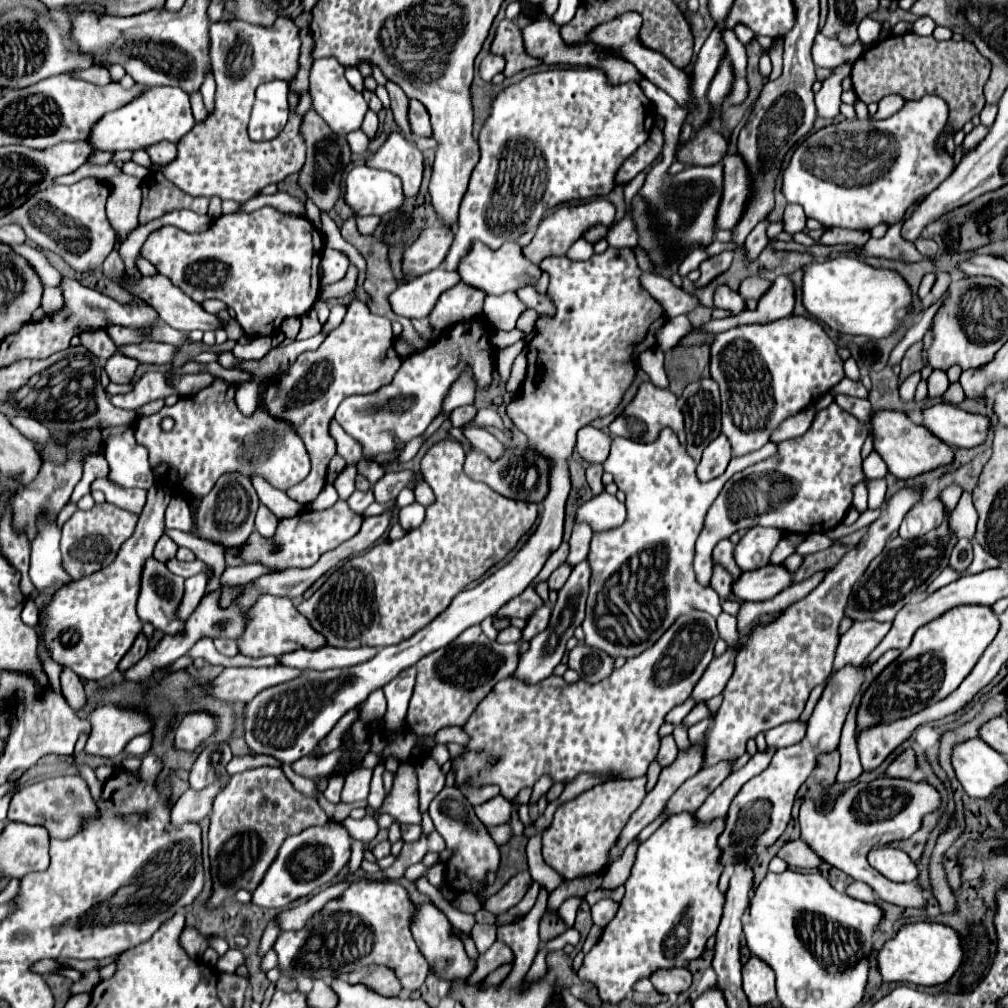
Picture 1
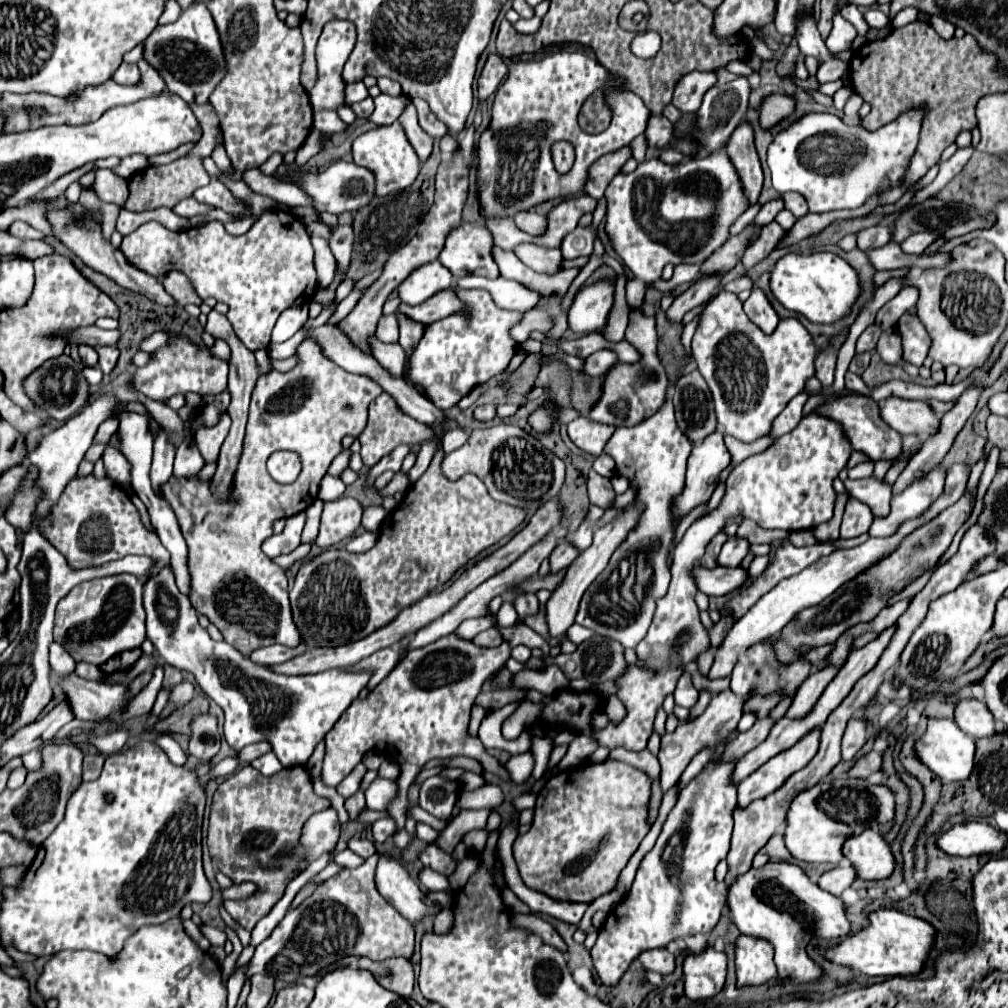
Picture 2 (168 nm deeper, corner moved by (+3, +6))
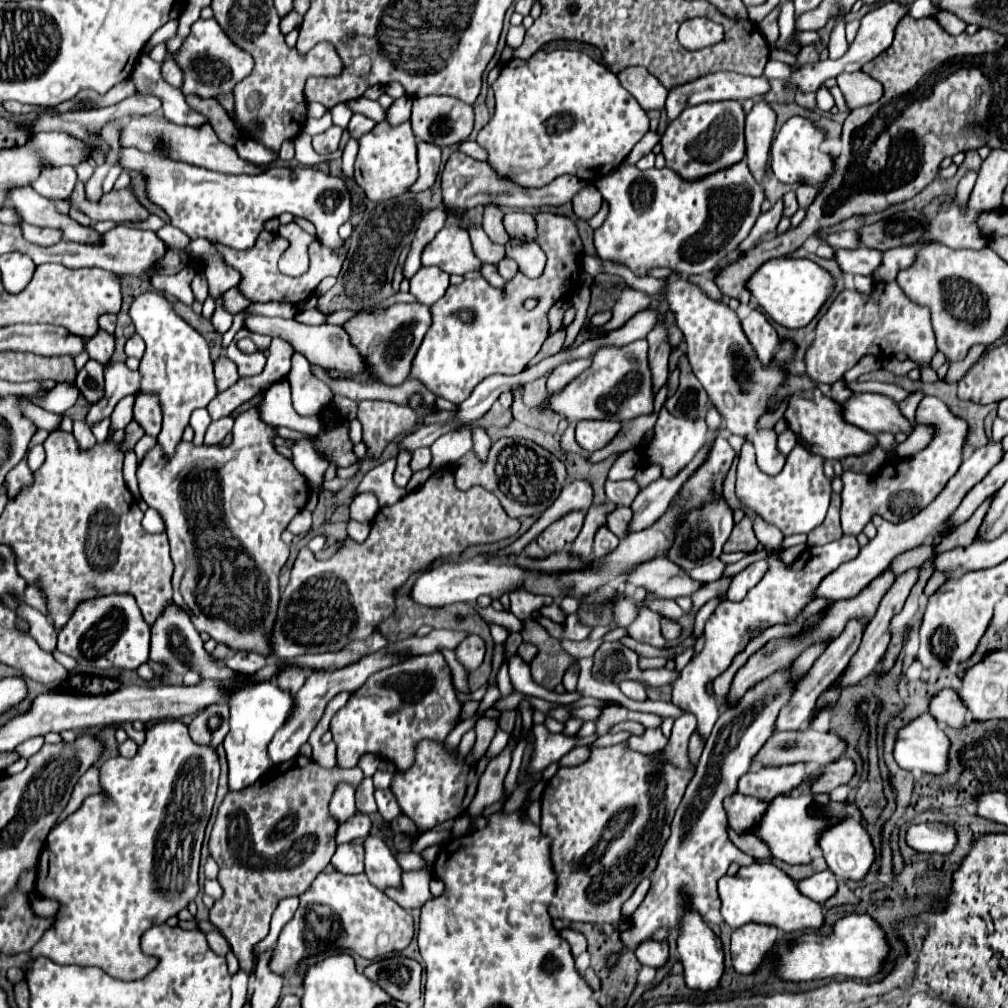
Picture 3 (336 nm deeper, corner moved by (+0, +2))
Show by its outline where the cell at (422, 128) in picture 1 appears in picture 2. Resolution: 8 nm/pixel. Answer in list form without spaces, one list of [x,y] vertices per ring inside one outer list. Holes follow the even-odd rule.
[[[414,98],[412,104],[418,110],[418,122],[420,122],[420,126],[422,126],[422,130],[426,134],[430,134],[432,138],[442,138],[444,134],[448,134],[448,126],[444,126],[444,122],[438,120],[438,116],[430,110],[430,106],[428,106],[426,100]]]

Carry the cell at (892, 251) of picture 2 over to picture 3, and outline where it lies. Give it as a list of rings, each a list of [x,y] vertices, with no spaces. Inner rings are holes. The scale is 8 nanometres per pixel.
[[[859,246],[857,250],[837,250],[835,260],[839,262],[843,272],[871,276],[883,264],[883,254],[879,250]]]

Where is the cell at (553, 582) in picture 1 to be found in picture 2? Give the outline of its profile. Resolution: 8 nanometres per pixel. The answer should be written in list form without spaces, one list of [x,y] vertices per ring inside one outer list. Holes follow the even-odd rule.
[[[560,542],[556,548],[554,548],[554,554],[550,554],[550,570],[552,572],[558,572],[566,566],[570,566],[570,562],[574,562],[574,558],[578,558],[580,550],[576,546],[570,546],[570,542]]]

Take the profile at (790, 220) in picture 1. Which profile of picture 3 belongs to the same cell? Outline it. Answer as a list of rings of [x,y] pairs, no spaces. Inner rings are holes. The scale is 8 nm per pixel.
[[[799,186],[797,188],[797,202],[799,202],[799,208],[807,208],[813,200],[815,200],[815,196],[817,196],[817,190],[813,190],[811,186]]]

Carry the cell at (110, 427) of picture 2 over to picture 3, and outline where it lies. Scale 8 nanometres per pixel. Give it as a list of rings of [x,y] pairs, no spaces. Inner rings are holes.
[[[125,396],[113,410],[113,416],[111,416],[111,428],[113,432],[117,430],[123,430],[131,420],[133,420],[133,402],[135,402],[135,396]]]

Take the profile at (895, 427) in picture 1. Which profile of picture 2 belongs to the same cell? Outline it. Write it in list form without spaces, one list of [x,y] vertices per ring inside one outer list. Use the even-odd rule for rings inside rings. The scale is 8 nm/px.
[[[832,396],[828,398],[824,404],[820,404],[816,408],[816,414],[826,416],[834,422],[840,422],[842,426],[842,434],[846,434],[852,450],[864,452],[866,456],[870,456],[872,460],[896,460],[902,454],[902,436],[898,436],[896,430],[888,428],[880,414],[878,414],[878,406],[872,398],[868,396]]]

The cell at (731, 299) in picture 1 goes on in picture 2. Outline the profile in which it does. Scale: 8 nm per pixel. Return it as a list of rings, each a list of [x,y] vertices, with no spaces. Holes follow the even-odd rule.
[[[720,292],[710,306],[704,308],[698,320],[698,328],[692,338],[692,354],[694,362],[700,370],[700,374],[706,378],[706,384],[710,386],[718,424],[724,428],[726,434],[742,440],[742,442],[754,442],[758,438],[764,438],[772,430],[774,418],[786,408],[786,404],[804,390],[804,384],[810,376],[814,376],[814,358],[818,350],[812,344],[812,336],[808,330],[796,320],[786,318],[780,320],[774,334],[766,336],[758,326],[754,326],[748,316],[742,312],[742,302],[736,294]]]

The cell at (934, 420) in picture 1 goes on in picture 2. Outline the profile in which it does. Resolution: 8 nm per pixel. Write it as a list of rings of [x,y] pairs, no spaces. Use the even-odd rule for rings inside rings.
[[[890,396],[880,404],[880,418],[898,434],[916,434],[920,438],[936,434],[940,426],[936,414],[926,402],[896,396]]]

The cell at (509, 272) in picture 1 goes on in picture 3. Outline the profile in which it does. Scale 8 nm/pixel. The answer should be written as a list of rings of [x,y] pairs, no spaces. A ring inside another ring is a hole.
[[[459,224],[439,230],[435,240],[423,250],[423,266],[439,266],[447,274],[467,274],[481,270],[481,260],[475,256],[469,232]]]

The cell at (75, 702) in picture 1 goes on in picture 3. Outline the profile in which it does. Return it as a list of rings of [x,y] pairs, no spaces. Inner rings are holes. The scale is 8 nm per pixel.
[[[21,602],[17,614],[29,622],[29,634],[35,638],[35,642],[45,652],[57,650],[57,630],[53,628],[53,624],[41,612],[37,612],[37,610],[33,610],[33,608],[29,608]]]

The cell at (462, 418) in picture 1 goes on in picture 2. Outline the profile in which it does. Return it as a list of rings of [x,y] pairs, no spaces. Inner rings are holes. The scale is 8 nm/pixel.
[[[486,404],[486,406],[478,406],[478,408],[474,410],[474,416],[476,416],[476,420],[482,420],[482,422],[486,422],[486,420],[492,420],[492,418],[496,418],[496,404]]]

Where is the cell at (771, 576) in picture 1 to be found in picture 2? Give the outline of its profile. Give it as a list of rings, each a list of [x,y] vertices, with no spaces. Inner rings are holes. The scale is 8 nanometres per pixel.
[[[694,568],[690,572],[694,578],[694,584],[698,586],[698,592],[704,592],[708,596],[724,596],[734,590],[738,590],[742,584],[746,584],[748,576],[742,568]]]

